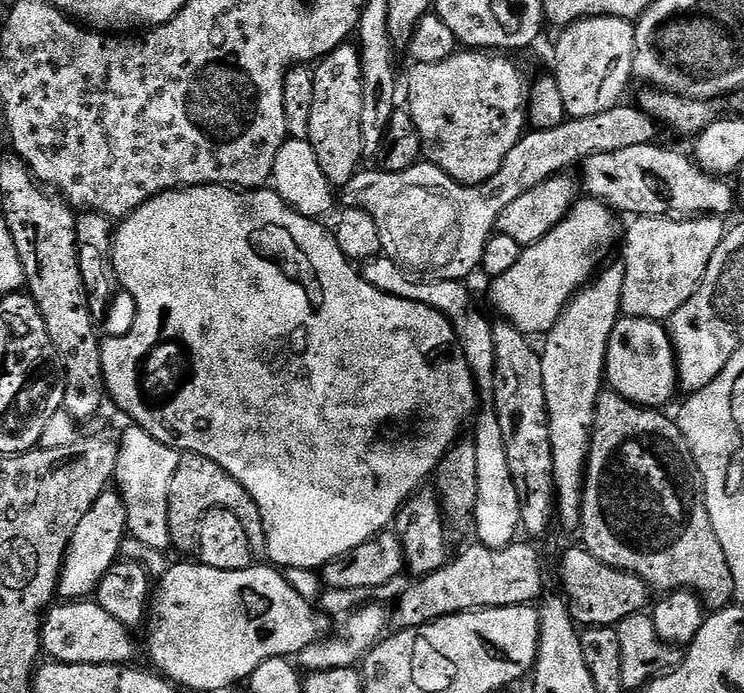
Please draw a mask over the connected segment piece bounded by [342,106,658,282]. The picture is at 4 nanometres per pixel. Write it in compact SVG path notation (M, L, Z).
M617 106L606 110L606 114L594 114L590 118L565 119L564 123L554 126L550 130L525 131L520 141L506 154L501 168L488 181L484 181L479 187L468 184L460 184L454 178L450 178L438 166L427 162L421 162L410 166L410 170L401 172L367 172L361 170L348 184L343 185L344 208L360 208L373 218L378 235L381 238L381 253L389 260L395 262L397 268L410 276L421 280L458 280L467 281L468 275L479 269L482 262L482 250L486 250L486 242L496 232L496 223L502 210L510 202L533 190L542 182L546 182L552 176L567 173L568 168L579 165L586 158L594 154L610 154L610 150L627 150L630 146L642 146L651 144L657 139L658 125L651 116L640 111L639 107L624 108Z

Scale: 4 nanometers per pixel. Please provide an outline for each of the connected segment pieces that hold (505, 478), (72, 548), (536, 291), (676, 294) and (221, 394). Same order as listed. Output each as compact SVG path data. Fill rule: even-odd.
M495 407L479 413L474 443L478 450L478 502L474 517L475 539L491 548L505 548L513 543L521 531L518 486L510 474L510 458L506 458L506 438L502 438L502 426L498 426Z
M107 490L94 502L92 509L78 522L74 529L74 538L64 555L64 564L60 567L58 596L61 601L71 602L91 597L99 588L102 578L117 563L121 555L121 544L128 532L126 506L119 491Z
M580 198L577 200L576 204L573 205L572 209L565 214L565 217L562 218L560 222L556 226L554 226L551 233L548 236L542 238L538 243L532 244L528 247L525 247L523 251L521 251L520 257L518 258L518 263L513 266L512 269L507 274L502 274L501 276L495 277L491 281L492 284L492 304L497 308L498 311L501 312L503 319L507 321L507 323L513 324L513 326L519 330L527 334L529 337L536 338L541 334L546 334L553 326L558 322L558 318L564 313L564 307L567 306L572 301L573 296L576 295L577 292L580 291L581 288L584 287L585 284L588 283L589 280L593 279L594 273L597 271L598 265L596 263L599 262L600 259L604 256L604 251L607 250L608 247L611 246L612 243L617 243L618 240L618 232L616 236L615 228L616 228L616 220L618 220L617 213L613 212L611 208L608 207L607 204L604 204L601 200L593 200L591 198Z
M642 216L631 221L632 225L628 228L628 233L623 233L622 244L624 240L624 257L622 263L624 265L624 290L622 296L621 313L624 316L633 316L634 318L642 318L643 320L667 321L669 316L674 314L674 310L678 310L678 306L686 306L686 302L690 302L690 298L700 289L700 284L704 280L706 270L710 266L710 258L714 258L714 250L718 250L718 246L724 241L726 224L719 216L711 216L710 218L702 218L701 220L665 220L663 216Z
M205 184L203 188L178 188L175 192L158 194L152 200L148 200L142 206L138 206L138 210L134 210L131 216L124 217L123 220L115 225L115 233L112 237L112 264L115 279L118 282L120 280L119 287L123 291L129 292L135 298L137 302L137 318L133 329L128 334L124 337L107 337L100 346L102 370L104 371L104 387L111 403L113 400L132 419L129 421L135 427L146 429L154 438L158 438L158 442L176 449L181 454L185 452L202 454L206 458L210 458L210 462L218 462L218 466L222 466L222 470L229 472L246 489L250 494L250 498L254 498L254 502L262 514L262 522L266 530L266 538L268 539L267 559L273 565L279 566L284 570L289 568L323 569L325 564L332 560L337 560L339 556L347 556L360 550L360 547L371 536L378 535L387 524L389 527L395 521L396 513L400 511L400 507L413 494L421 491L427 485L424 484L427 480L429 483L430 477L435 473L436 468L439 467L449 448L461 439L462 433L460 431L463 430L464 423L468 419L471 421L478 412L478 407L476 408L476 396L478 397L476 379L472 376L470 366L461 353L460 342L456 339L456 332L452 329L451 322L438 310L434 310L418 300L409 301L406 298L398 298L394 294L379 292L377 288L366 283L363 275L357 269L356 272L352 269L355 268L353 261L345 257L342 250L339 249L335 235L329 229L327 232L322 224L315 219L304 217L296 212L276 191L273 191L268 186L251 190L237 190L226 188L222 184Z

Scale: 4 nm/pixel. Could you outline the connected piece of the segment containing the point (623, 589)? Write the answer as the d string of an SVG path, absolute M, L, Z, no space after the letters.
M583 546L572 548L560 560L560 584L572 611L572 619L584 628L611 628L626 618L639 616L648 604L648 583L626 570L598 562Z

